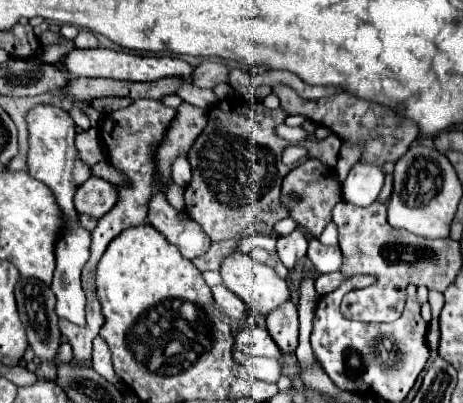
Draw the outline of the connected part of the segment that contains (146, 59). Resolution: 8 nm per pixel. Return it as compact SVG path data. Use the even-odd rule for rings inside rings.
M95 48L95 50L71 50L69 58L63 58L63 64L69 74L75 76L89 76L89 78L117 78L117 80L137 80L137 82L153 82L161 78L189 78L193 68L181 60L181 58L171 58L171 56L137 56L137 54L127 54L127 52L115 52L115 50L105 50L105 48Z

